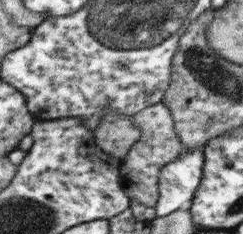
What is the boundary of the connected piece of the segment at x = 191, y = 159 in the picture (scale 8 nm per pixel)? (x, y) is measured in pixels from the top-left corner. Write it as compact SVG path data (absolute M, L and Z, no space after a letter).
M200 147L188 150L161 170L156 217L191 208L190 203L202 179L203 165L203 147Z

